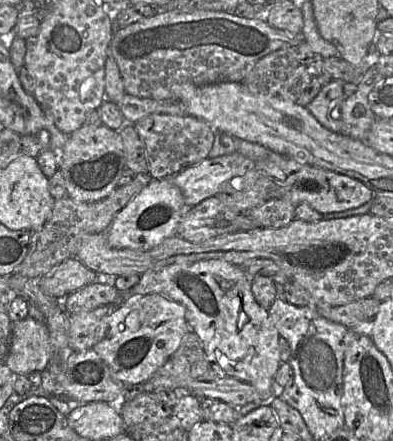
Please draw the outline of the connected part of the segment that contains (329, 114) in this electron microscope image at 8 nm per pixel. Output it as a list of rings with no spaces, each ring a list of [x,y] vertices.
[[[332,80],[307,105],[307,109],[326,129],[342,133],[342,103],[347,98],[342,80]]]

